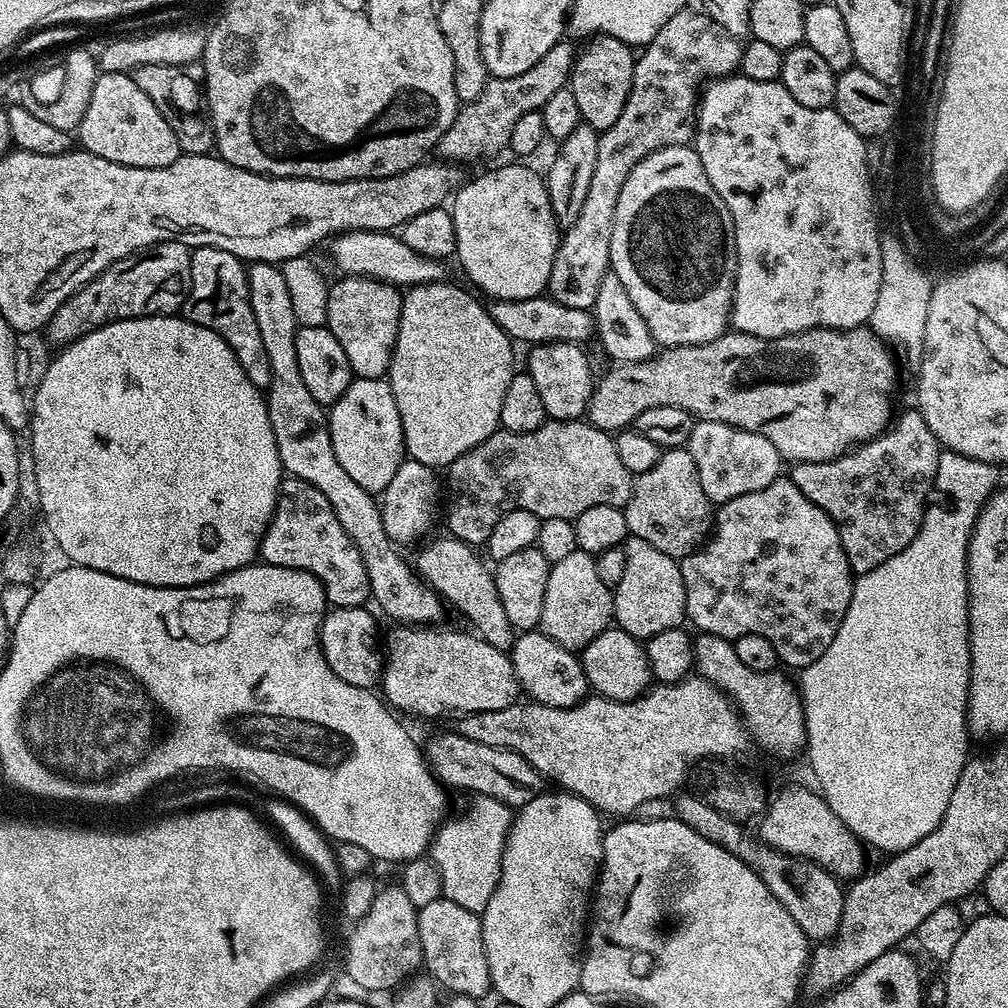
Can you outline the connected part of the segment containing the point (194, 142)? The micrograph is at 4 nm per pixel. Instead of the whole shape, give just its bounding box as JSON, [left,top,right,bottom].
[131,64,216,156]

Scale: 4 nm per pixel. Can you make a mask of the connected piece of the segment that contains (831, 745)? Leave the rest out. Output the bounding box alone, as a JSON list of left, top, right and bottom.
[798,451,1001,854]

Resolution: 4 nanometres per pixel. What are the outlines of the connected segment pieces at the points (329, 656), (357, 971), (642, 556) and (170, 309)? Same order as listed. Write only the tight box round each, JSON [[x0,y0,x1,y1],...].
[[320,607,382,690],[346,886,424,994],[612,535,686,642],[46,240,192,346]]

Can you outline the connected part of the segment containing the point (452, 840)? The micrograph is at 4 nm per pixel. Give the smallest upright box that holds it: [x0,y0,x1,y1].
[430,796,514,914]

